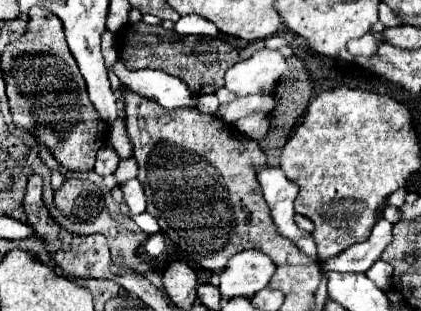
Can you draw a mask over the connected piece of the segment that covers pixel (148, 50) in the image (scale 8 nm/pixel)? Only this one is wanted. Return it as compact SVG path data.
M143 21L139 23L127 23L117 31L117 53L123 59L127 69L145 69L155 67L163 69L167 73L175 73L179 79L187 83L187 87L195 95L207 95L215 93L225 85L225 71L233 67L239 61L249 59L255 51L263 49L263 41L253 41L247 47L233 47L231 43L219 39L219 37L175 37L173 31L163 27L151 27Z

